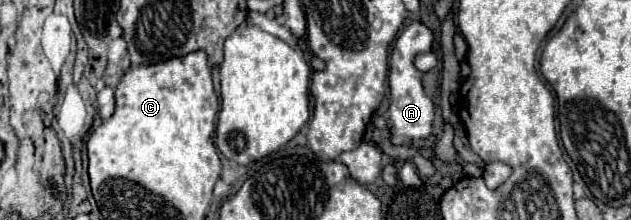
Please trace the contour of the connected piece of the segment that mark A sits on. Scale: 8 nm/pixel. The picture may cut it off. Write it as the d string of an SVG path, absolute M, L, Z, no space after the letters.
M409 22L397 36L397 42L391 52L389 64L389 88L391 88L391 106L389 106L389 120L391 120L391 144L405 144L411 140L423 140L431 134L433 124L433 102L425 96L421 86L421 72L413 66L413 58L419 52L429 52L433 42L433 34L421 22Z

